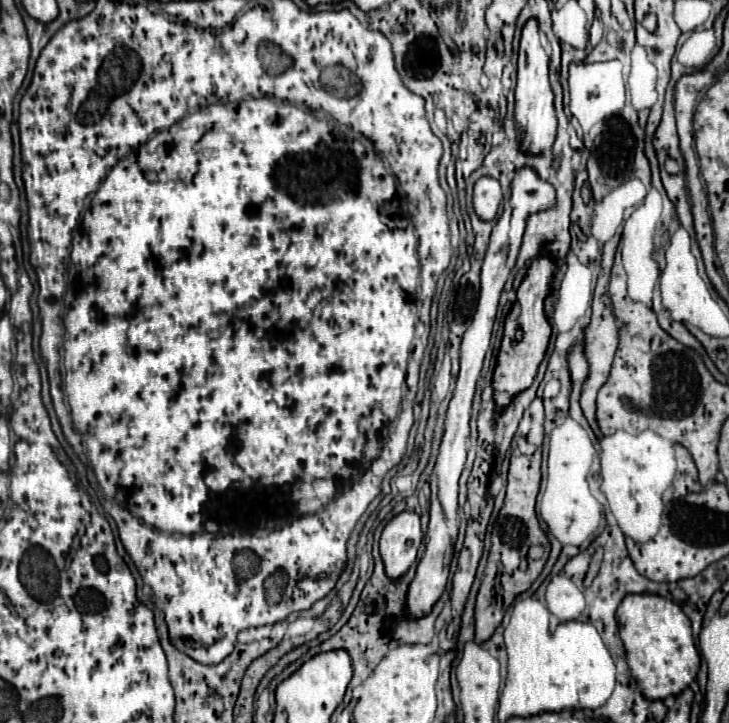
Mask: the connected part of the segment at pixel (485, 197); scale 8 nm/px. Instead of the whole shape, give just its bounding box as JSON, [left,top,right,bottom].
[473,178,503,220]

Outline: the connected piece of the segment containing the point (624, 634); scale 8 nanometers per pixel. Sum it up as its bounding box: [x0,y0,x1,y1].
[617,594,699,700]

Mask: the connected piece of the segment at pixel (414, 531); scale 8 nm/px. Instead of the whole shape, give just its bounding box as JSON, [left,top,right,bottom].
[379,510,423,580]

